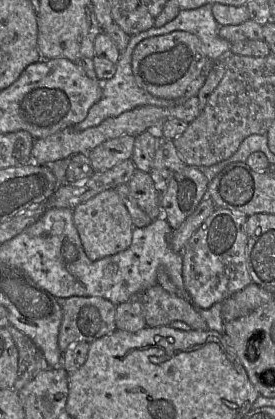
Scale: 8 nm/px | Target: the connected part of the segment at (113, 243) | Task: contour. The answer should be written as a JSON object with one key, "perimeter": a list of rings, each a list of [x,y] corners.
{"perimeter":[[[114,189],[103,191],[73,209],[73,222],[82,247],[91,261],[97,261],[126,250],[134,229],[131,216]]]}

